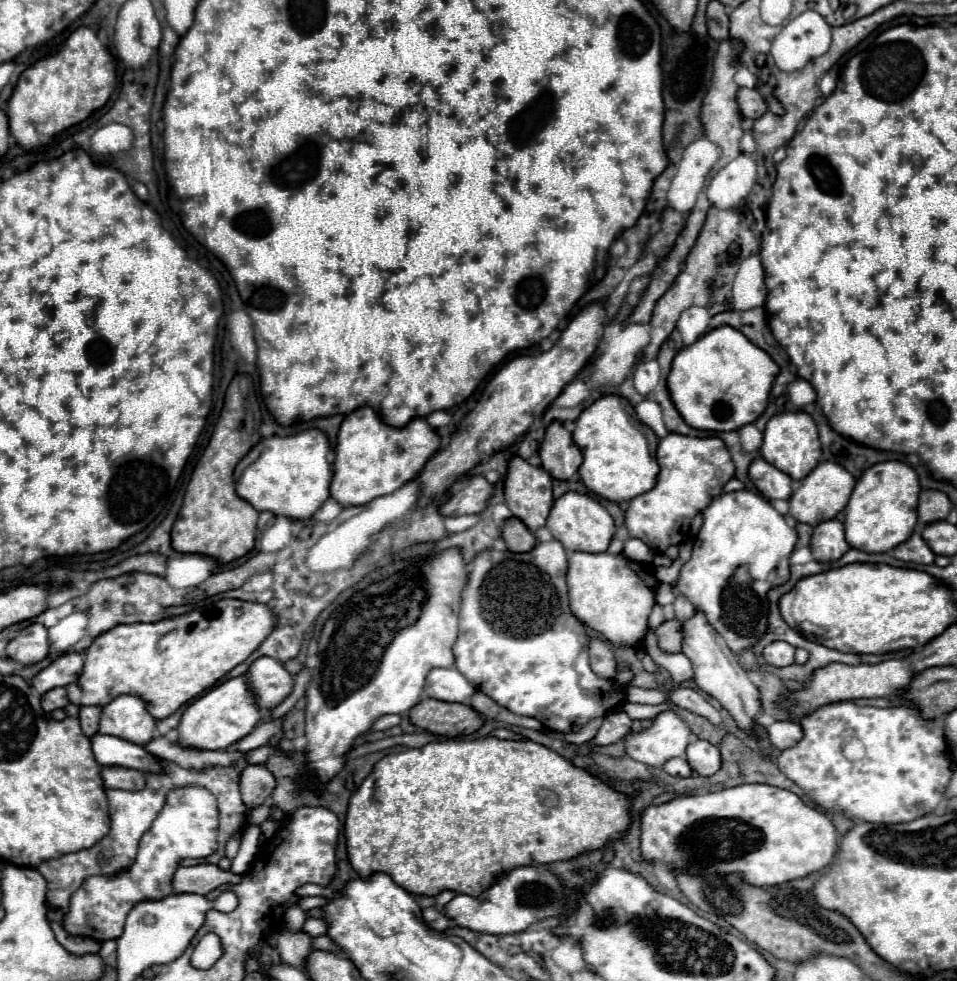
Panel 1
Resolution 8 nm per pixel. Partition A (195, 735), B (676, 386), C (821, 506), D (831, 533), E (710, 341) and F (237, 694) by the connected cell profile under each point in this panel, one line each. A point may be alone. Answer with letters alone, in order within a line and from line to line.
A F
B E
C
D

